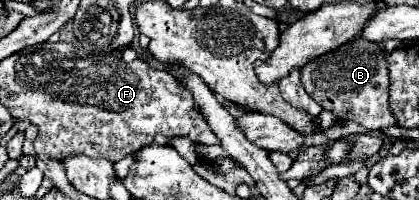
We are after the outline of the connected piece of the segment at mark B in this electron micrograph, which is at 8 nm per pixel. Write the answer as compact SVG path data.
M351 39L339 49L317 57L301 69L301 83L305 91L327 111L341 121L355 121L365 129L387 129L397 125L393 111L389 109L389 77L387 77L387 55L381 45L365 39Z

